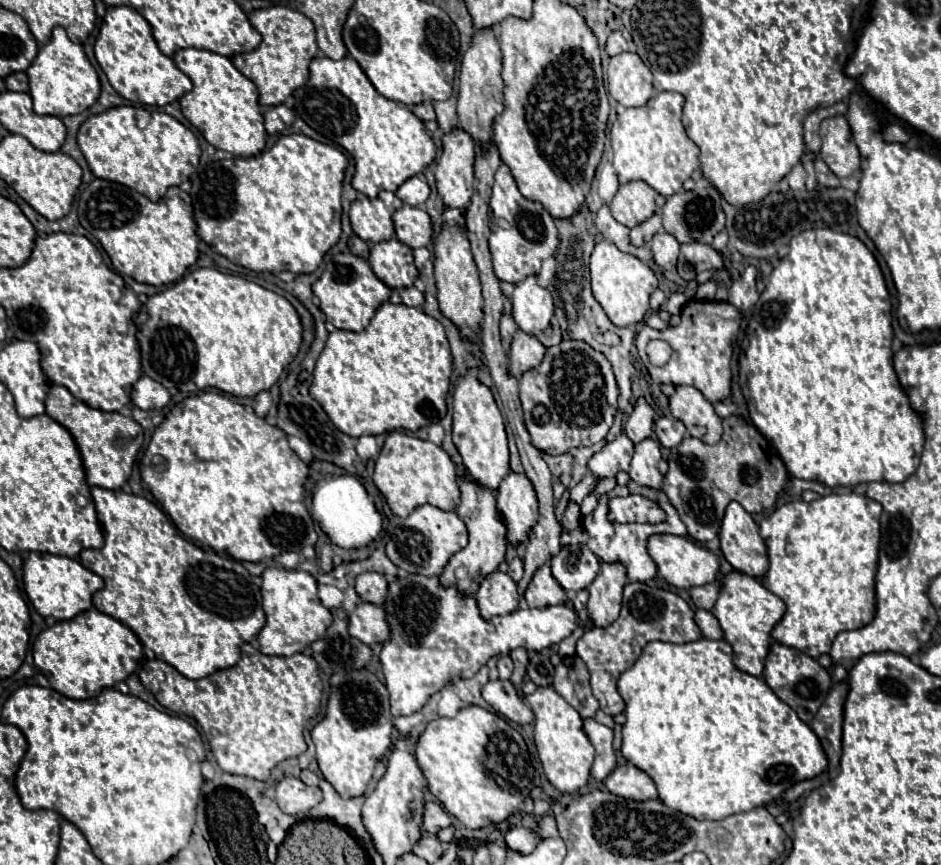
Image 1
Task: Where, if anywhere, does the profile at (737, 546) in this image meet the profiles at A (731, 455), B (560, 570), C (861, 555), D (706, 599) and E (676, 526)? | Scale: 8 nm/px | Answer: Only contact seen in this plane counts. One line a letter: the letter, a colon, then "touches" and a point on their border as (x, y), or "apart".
A: touches (725, 512)
B: apart
C: touches (766, 550)
D: apart
E: apart

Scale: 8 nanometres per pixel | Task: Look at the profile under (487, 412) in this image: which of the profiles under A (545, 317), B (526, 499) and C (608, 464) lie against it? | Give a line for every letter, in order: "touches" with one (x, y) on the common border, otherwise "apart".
A: apart
B: touches (502, 479)
C: apart

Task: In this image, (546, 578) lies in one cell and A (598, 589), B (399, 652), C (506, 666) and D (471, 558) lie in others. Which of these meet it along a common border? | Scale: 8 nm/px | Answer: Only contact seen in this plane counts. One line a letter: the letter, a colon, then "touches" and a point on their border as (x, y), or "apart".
A: apart
B: touches (542, 606)
C: apart
D: apart

